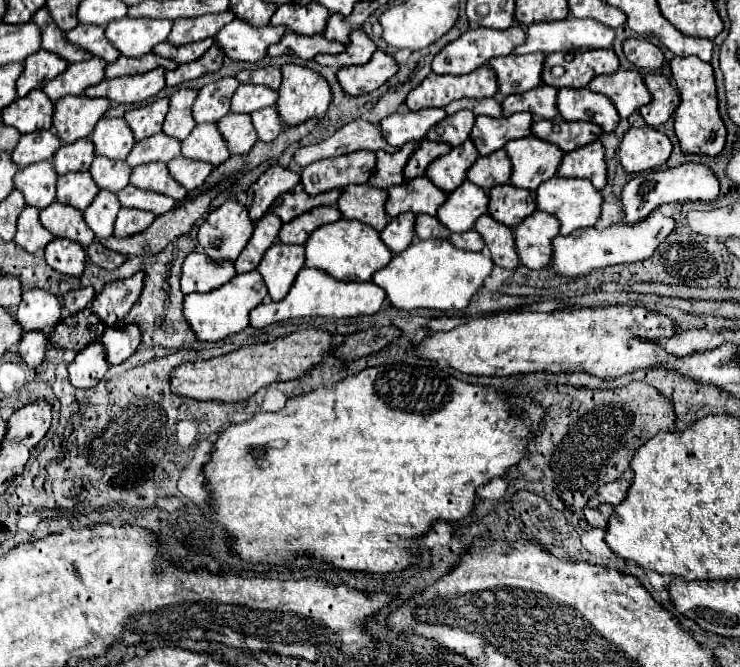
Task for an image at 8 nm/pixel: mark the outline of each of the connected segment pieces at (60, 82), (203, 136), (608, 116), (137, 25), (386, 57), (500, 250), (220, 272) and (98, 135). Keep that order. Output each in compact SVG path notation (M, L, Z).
M98 56L90 58L88 62L70 64L64 74L56 76L56 80L50 80L48 86L44 86L42 90L52 102L58 102L64 96L82 94L84 88L96 86L104 80L104 66L106 62L100 60Z
M196 124L190 136L182 142L182 156L188 160L208 162L212 166L220 166L230 158L216 124Z
M564 88L558 92L558 110L564 120L586 120L612 132L620 120L614 104L590 88Z
M114 20L106 26L106 38L126 58L138 58L150 54L152 48L168 38L172 30L170 20Z
M376 50L374 56L370 58L370 62L366 62L364 66L340 68L336 76L346 94L358 96L358 94L368 94L368 92L374 92L376 88L380 88L396 70L398 70L398 66L394 62L394 58L390 54Z
M484 214L476 220L474 230L484 238L484 242L490 250L492 262L496 266L502 266L508 270L514 270L518 266L518 254L514 250L516 246L514 246L512 228L508 228L508 226L492 220L492 216Z
M190 252L182 266L180 286L184 294L192 292L210 292L220 288L236 274L232 260L212 260L204 252Z
M102 118L90 134L96 154L110 160L124 160L134 144L134 136L124 118Z

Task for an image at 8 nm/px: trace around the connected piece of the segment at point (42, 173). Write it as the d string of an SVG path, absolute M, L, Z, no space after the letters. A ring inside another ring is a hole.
M50 162L30 164L16 172L14 188L24 194L28 206L42 210L56 200L56 178L58 174Z

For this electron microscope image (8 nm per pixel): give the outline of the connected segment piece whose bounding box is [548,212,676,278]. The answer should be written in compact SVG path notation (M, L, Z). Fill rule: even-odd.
M660 212L648 216L648 220L642 220L640 224L612 224L606 230L596 230L596 228L586 228L586 230L576 230L568 236L556 236L552 244L552 260L548 264L550 270L558 276L572 276L572 278L582 278L588 276L594 270L602 270L606 266L616 266L616 264L630 264L630 262L640 262L646 260L648 256L654 254L660 242L666 240L666 236L674 230L676 222L672 218L662 216Z

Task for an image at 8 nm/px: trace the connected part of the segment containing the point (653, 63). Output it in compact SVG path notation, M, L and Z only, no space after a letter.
M632 38L624 42L624 54L626 58L636 66L636 68L646 68L646 70L658 70L664 64L664 54L662 50L640 38Z

